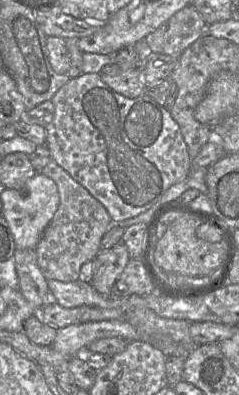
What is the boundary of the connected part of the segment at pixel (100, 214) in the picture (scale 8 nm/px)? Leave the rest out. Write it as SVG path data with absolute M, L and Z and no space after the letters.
M54 160L37 172L55 181L60 196L59 207L35 249L38 265L48 279L76 280L82 265L100 252L101 240L113 220L105 206Z

